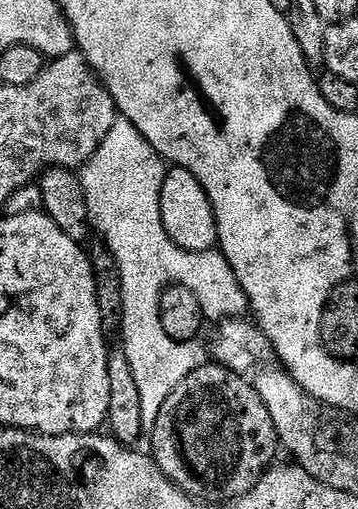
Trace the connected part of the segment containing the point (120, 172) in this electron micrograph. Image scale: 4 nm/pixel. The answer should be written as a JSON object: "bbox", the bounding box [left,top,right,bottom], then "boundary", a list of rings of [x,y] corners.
{"bbox":[80,117,250,432],"boundary":[[[119,117],[112,124],[112,132],[104,136],[100,148],[81,167],[80,177],[83,194],[87,198],[87,216],[93,233],[106,243],[116,264],[120,268],[122,281],[122,344],[126,348],[124,360],[132,368],[136,376],[136,388],[140,388],[140,408],[142,409],[142,429],[150,432],[154,429],[156,420],[160,416],[160,408],[164,408],[164,400],[185,380],[193,370],[205,363],[208,350],[198,346],[197,341],[177,342],[164,332],[164,324],[160,320],[160,300],[163,292],[169,286],[183,286],[188,288],[200,300],[202,317],[221,324],[231,318],[239,318],[250,309],[250,301],[236,276],[234,269],[228,264],[226,257],[217,249],[208,250],[204,254],[197,254],[191,250],[180,248],[168,236],[164,228],[164,220],[160,212],[160,192],[166,179],[167,163],[144,138],[142,133],[128,121]]]}

